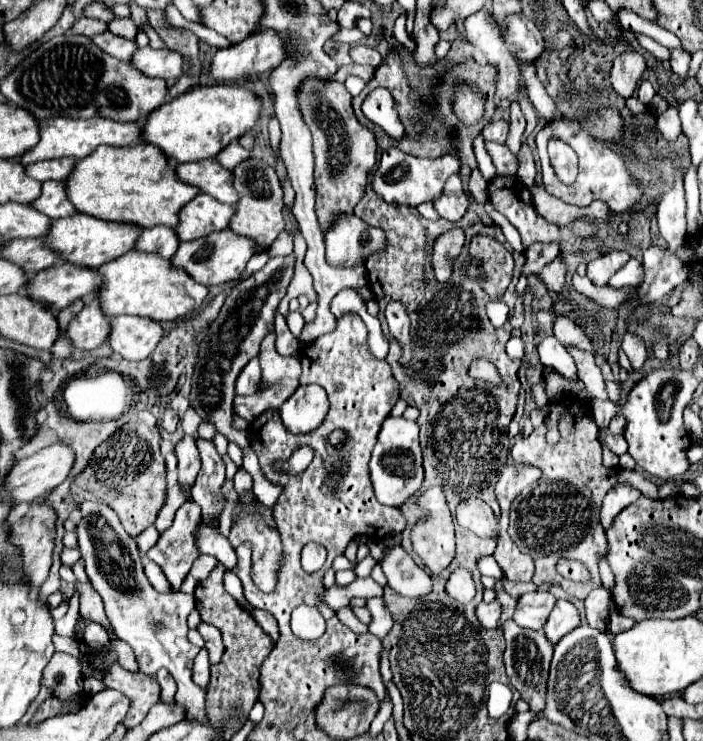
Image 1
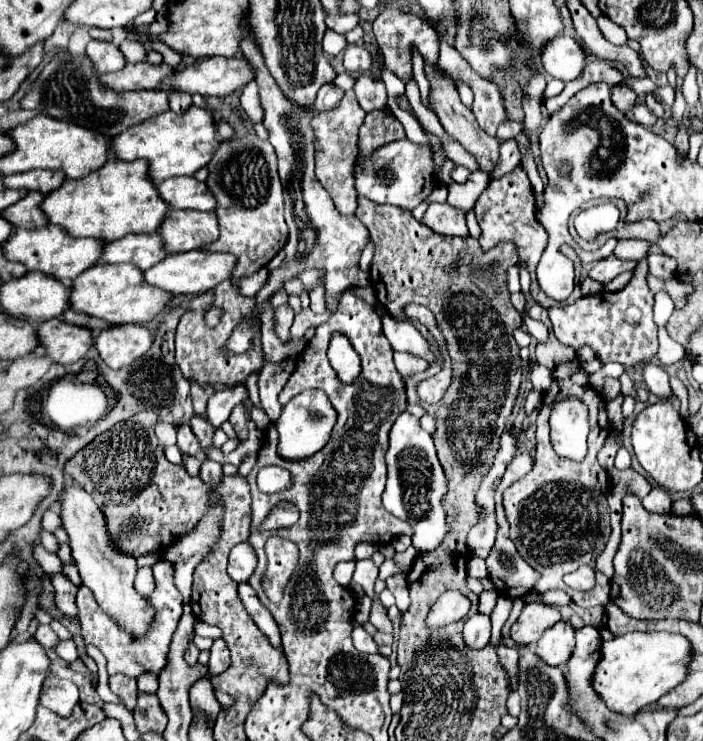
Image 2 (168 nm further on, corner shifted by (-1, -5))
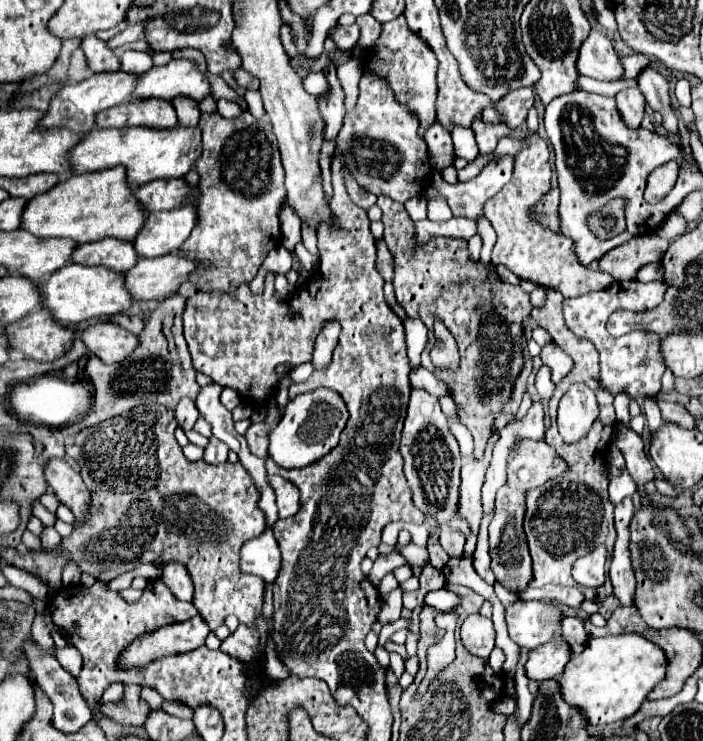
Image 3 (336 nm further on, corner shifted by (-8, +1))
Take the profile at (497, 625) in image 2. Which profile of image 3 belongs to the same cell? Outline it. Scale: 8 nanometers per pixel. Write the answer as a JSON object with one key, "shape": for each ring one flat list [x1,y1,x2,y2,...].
{"shape":[[494,648,490,658,488,658,488,664,490,668,496,672,496,674,502,674,502,664,504,664,504,652,500,648]]}

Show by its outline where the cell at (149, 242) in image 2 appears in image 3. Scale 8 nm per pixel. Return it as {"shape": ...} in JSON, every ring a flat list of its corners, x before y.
{"shape":[[104,238,100,242,90,242,84,246,76,246,72,252,72,262,76,264,86,264,86,266,104,266,114,272,124,272,130,270,136,264,136,252,132,250,132,242,116,242,116,238]]}

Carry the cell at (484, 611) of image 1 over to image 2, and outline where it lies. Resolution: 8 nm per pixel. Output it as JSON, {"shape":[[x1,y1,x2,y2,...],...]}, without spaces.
{"shape":[[473,614,463,628,465,644,469,648,483,648,491,638,491,618,487,614]]}

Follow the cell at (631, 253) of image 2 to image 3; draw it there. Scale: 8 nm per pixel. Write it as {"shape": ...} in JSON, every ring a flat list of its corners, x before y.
{"shape":[[676,212,671,213,666,220,660,226,658,234,668,238,669,242,674,241,677,237,685,233,687,227,687,222,684,217]]}

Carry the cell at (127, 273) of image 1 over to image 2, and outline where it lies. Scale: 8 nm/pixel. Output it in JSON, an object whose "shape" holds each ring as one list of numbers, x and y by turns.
{"shape":[[99,262,93,268,89,268,89,272,83,272,81,276,77,276,77,280,73,280,71,286,73,286,73,292,71,292,73,310,85,312,89,316,97,316,111,324,151,322,155,316,165,312,165,308,169,308,169,304,173,302,173,294,147,284,143,278,143,270,139,270,135,264]]}

